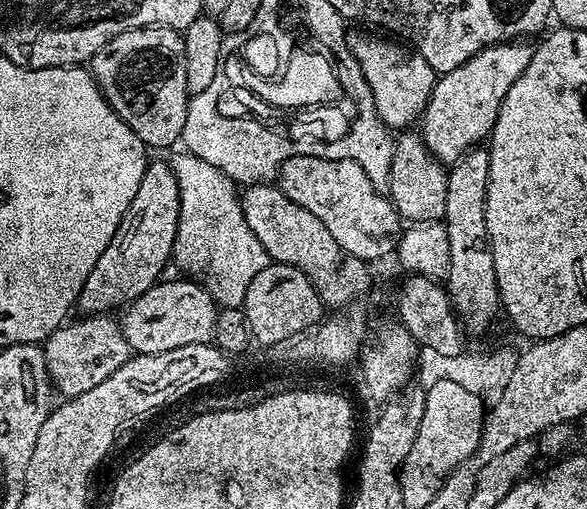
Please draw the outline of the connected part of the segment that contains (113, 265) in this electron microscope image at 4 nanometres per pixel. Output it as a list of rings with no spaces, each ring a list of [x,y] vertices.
[[[150,161],[141,174],[139,192],[135,192],[131,208],[123,212],[123,220],[119,220],[111,244],[103,248],[103,256],[95,260],[95,268],[91,268],[91,276],[87,276],[87,284],[83,284],[77,297],[76,309],[85,316],[109,314],[116,306],[133,303],[143,292],[157,285],[165,265],[170,265],[178,224],[179,184],[172,165],[168,161]]]

